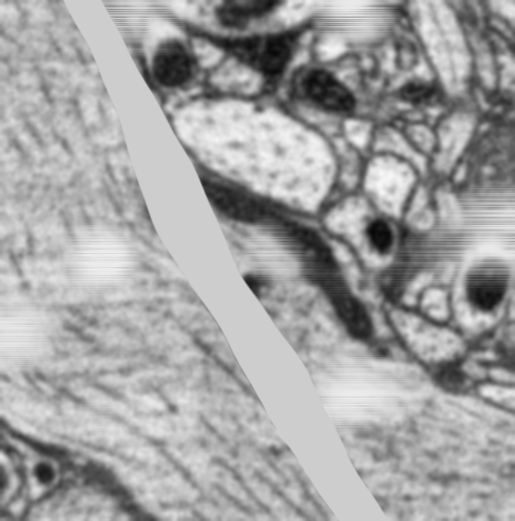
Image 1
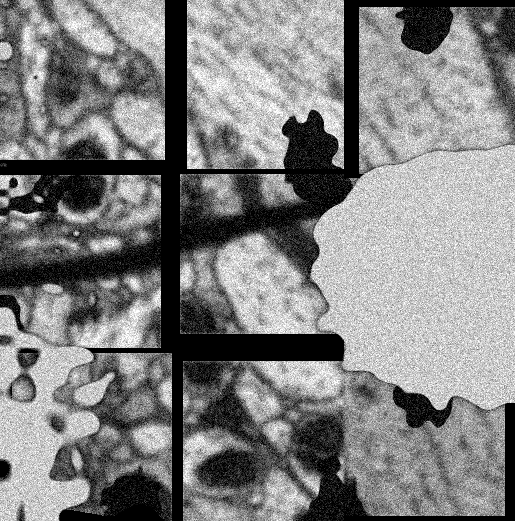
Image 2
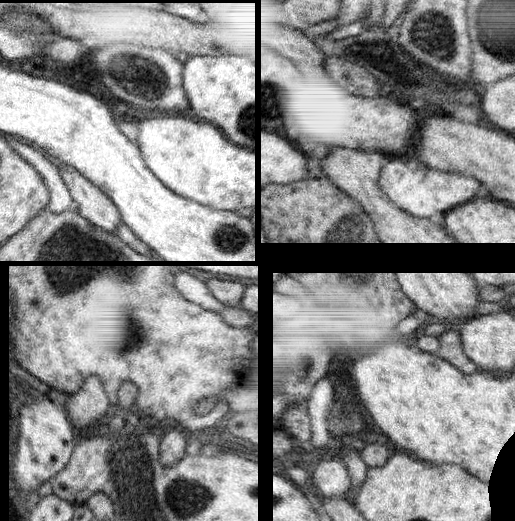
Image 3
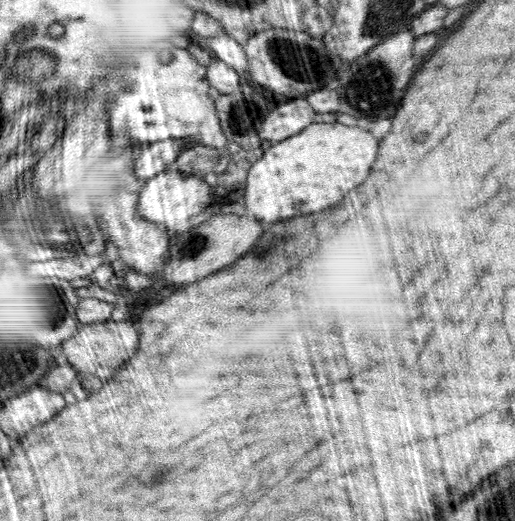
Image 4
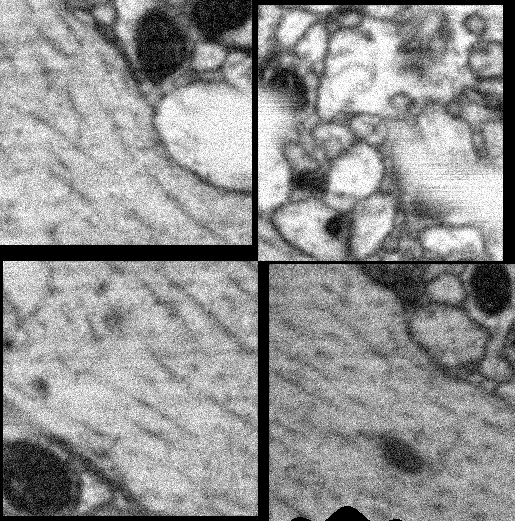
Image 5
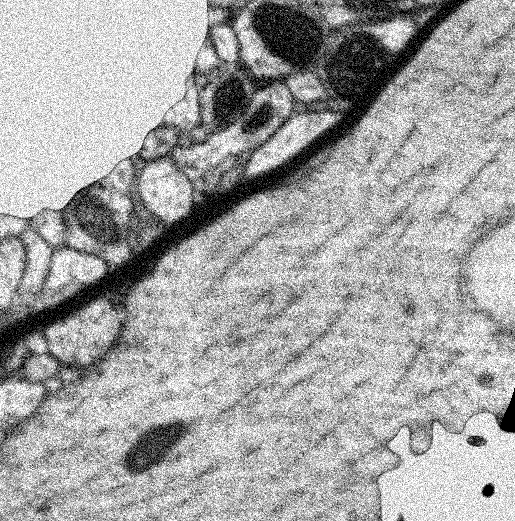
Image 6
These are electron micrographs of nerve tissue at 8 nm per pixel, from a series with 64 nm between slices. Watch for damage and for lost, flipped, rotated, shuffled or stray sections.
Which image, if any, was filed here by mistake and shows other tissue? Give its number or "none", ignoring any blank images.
3

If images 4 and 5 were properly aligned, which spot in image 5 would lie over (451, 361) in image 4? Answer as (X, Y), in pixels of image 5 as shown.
(100, 325)

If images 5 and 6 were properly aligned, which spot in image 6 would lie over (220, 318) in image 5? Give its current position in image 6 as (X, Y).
(311, 301)

